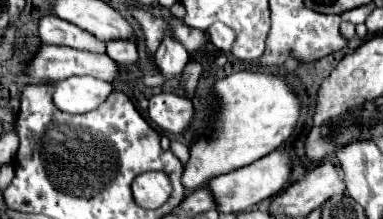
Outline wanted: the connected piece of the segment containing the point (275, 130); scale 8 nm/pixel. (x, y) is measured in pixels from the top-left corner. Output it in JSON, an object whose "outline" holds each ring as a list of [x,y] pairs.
{"outline":[[[243,70],[219,80],[215,94],[219,96],[219,110],[213,122],[213,136],[191,148],[191,158],[183,170],[183,186],[187,190],[195,190],[219,174],[243,168],[277,150],[299,122],[299,94],[279,74]]]}

